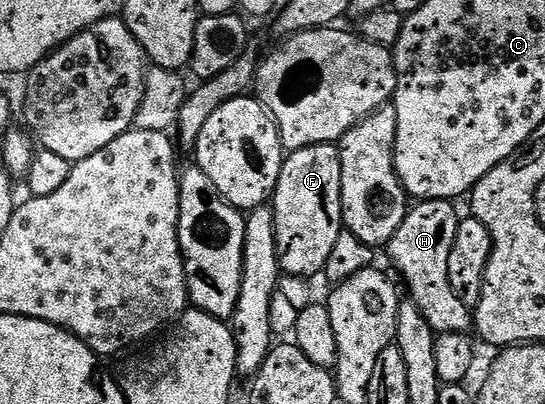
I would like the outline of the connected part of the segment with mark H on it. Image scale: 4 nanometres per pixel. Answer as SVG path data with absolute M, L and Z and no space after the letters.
M449 200L418 201L408 207L405 222L401 222L397 234L393 234L391 243L385 248L411 290L410 299L414 300L421 314L425 314L429 326L436 334L466 333L473 324L472 309L467 308L465 302L453 294L453 286L449 286L449 254L453 250L461 219L461 213L455 207Z

